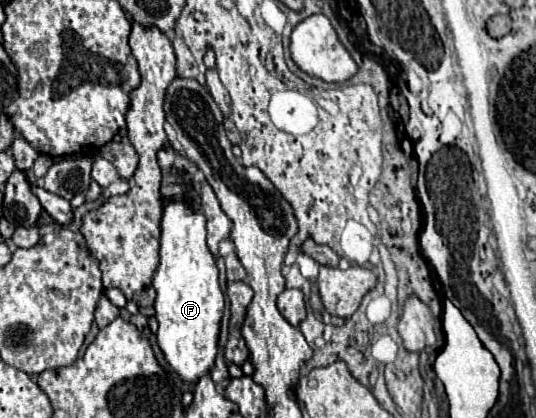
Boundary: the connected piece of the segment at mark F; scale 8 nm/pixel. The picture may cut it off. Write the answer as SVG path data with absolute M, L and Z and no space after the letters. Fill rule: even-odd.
M164 145L158 153L162 167L160 195L164 199L162 237L160 237L160 265L154 273L152 285L156 289L156 341L170 363L170 367L186 383L196 383L208 373L216 359L216 341L220 319L224 311L224 295L218 283L216 257L206 245L206 217L200 207L200 191L194 179L194 163L182 157L172 145Z

